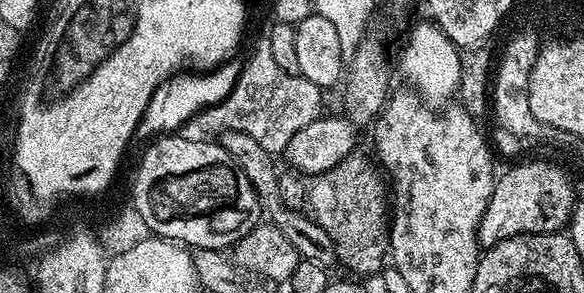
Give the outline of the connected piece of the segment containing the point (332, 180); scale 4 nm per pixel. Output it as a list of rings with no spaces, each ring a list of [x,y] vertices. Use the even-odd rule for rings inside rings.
[[[362,152],[347,155],[335,168],[322,174],[312,175],[307,182],[307,210],[314,222],[320,224],[323,232],[331,236],[334,247],[345,253],[345,262],[359,274],[373,274],[387,262],[389,249],[389,224],[391,221],[391,202],[387,197],[387,182],[378,163]]]

